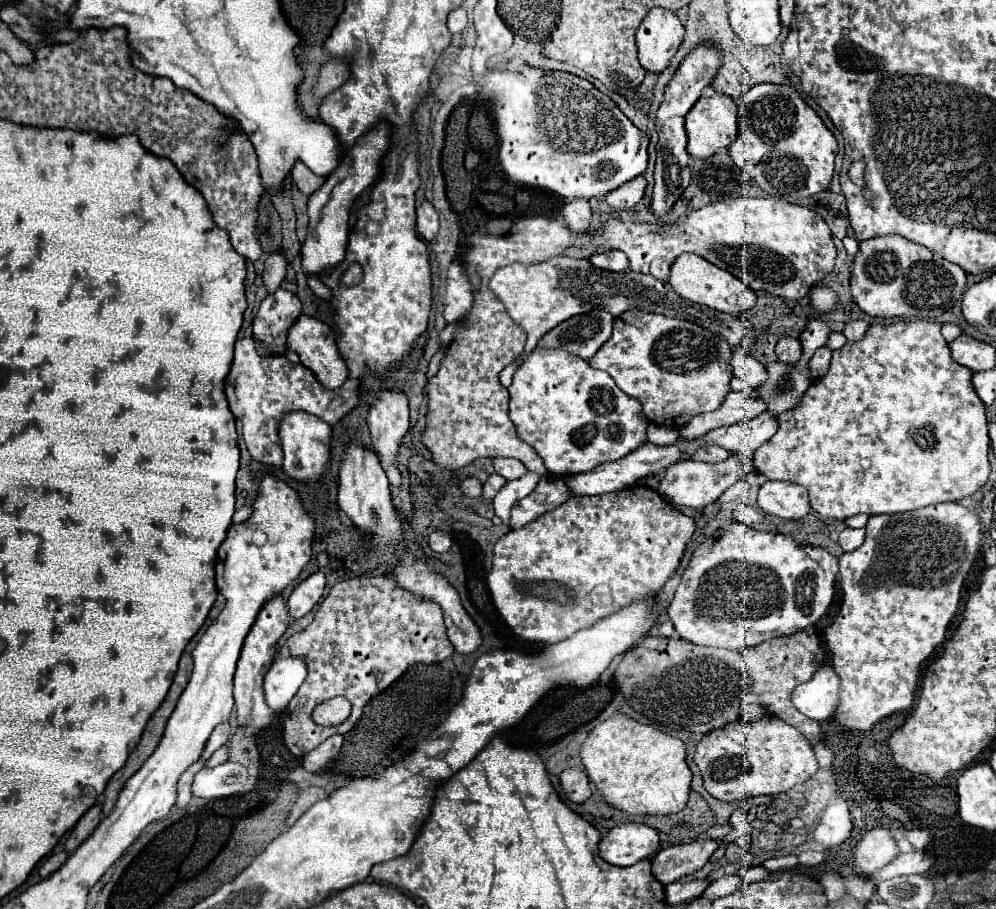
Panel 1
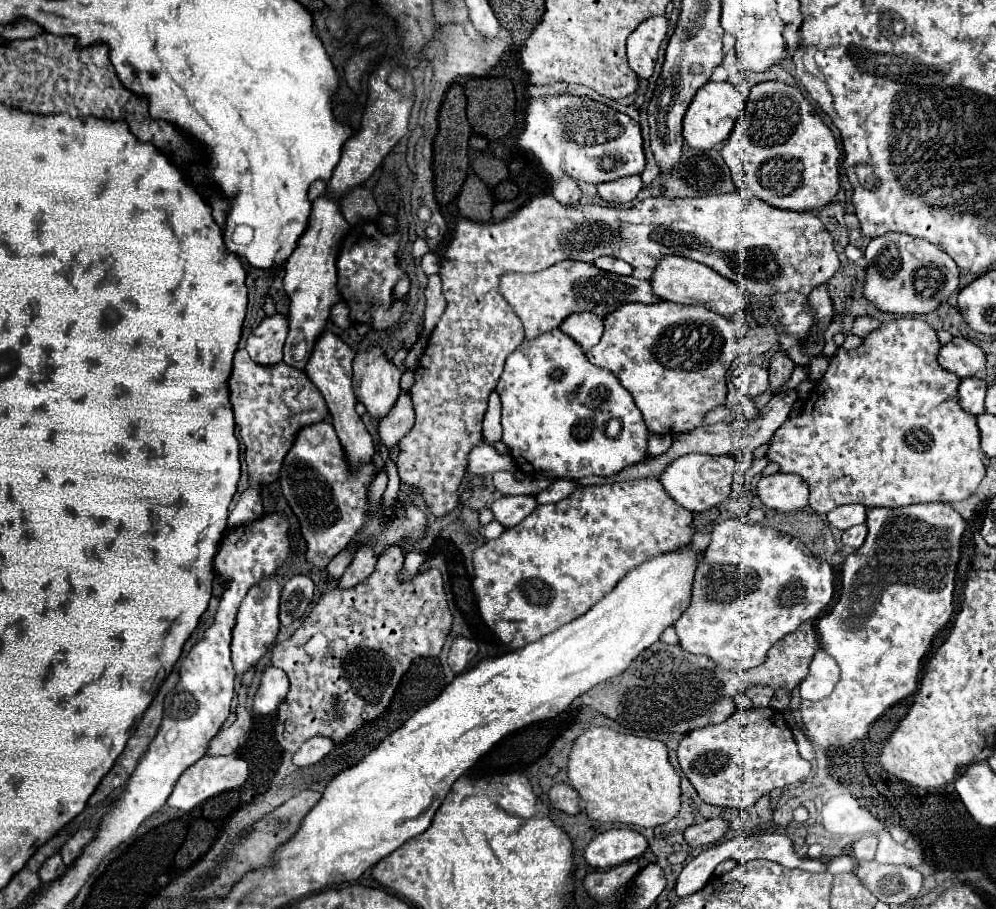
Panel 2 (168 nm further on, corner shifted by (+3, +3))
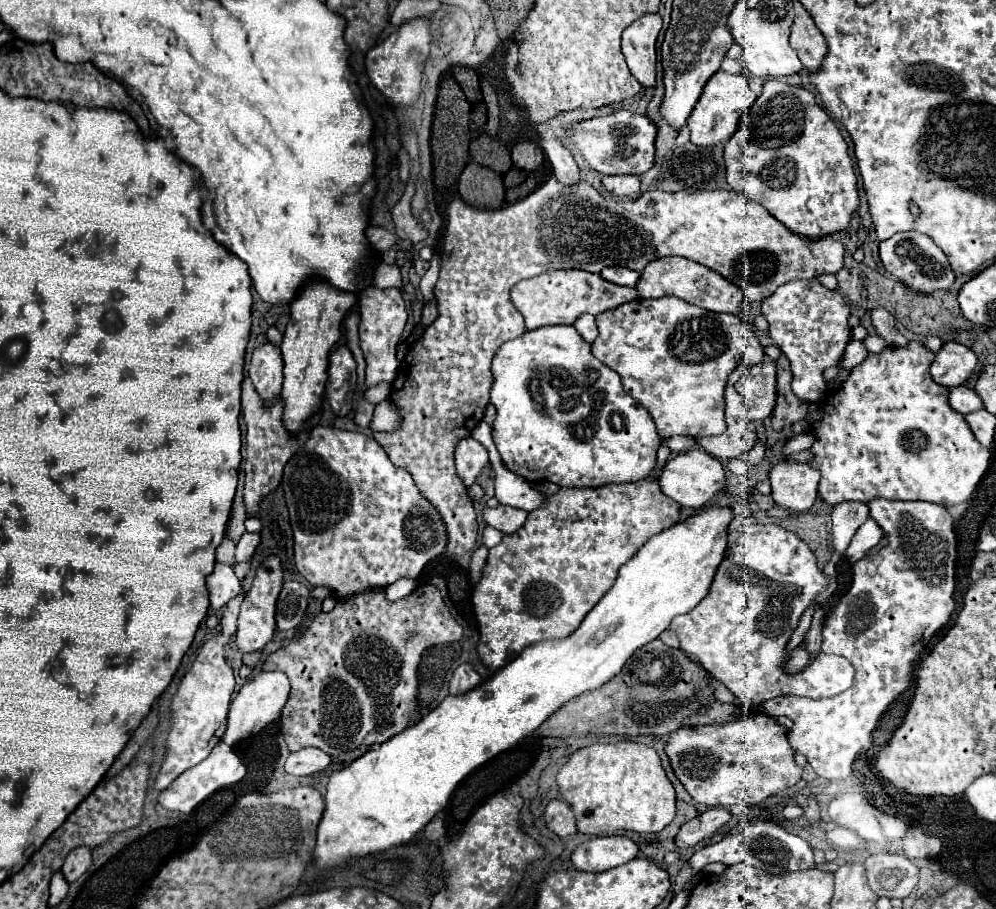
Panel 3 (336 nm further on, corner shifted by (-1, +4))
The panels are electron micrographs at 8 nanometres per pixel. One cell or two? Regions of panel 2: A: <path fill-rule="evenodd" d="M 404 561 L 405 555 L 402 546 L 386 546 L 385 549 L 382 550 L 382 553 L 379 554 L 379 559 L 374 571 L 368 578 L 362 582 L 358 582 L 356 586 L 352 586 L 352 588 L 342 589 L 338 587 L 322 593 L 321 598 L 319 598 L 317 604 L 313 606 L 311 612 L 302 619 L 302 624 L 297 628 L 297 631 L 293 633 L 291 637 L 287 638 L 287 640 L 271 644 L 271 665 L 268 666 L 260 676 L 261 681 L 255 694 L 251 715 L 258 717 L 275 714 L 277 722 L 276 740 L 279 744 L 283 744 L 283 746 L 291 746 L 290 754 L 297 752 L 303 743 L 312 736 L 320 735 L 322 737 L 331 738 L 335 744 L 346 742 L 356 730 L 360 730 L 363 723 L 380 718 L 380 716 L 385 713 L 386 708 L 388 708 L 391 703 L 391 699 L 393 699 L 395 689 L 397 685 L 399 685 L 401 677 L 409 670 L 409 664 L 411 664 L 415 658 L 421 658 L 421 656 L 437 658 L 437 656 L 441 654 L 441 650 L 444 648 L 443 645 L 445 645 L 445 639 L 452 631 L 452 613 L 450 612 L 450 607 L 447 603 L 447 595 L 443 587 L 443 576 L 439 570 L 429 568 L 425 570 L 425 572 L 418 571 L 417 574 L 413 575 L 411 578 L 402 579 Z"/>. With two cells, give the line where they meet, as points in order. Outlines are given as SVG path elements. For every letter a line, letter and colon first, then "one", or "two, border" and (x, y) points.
A: two, border (271, 665), (279, 666), (289, 682), (289, 689), (275, 713)

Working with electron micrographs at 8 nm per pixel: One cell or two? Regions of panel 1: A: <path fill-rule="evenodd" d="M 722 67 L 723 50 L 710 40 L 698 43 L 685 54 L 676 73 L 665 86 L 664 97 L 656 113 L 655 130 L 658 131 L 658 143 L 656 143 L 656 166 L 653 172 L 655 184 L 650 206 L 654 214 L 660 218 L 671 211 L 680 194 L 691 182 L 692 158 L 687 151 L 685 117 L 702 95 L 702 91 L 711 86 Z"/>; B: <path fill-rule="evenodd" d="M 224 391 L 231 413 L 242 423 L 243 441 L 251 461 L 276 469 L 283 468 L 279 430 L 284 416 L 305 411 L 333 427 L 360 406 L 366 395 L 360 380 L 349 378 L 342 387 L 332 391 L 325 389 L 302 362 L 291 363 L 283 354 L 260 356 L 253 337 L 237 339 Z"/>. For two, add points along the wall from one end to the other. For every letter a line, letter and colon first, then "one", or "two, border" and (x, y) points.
A: one
B: one

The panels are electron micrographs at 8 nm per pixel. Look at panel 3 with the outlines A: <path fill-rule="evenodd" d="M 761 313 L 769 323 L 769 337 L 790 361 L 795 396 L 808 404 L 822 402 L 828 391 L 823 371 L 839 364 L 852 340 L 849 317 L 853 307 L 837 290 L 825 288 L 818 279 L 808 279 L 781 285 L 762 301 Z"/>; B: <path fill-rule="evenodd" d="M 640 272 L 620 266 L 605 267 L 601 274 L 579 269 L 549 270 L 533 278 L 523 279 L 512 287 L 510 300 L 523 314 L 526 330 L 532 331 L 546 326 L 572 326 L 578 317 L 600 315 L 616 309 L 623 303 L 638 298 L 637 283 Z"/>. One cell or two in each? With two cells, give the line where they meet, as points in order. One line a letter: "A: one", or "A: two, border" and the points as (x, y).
A: one
B: two, border (600, 274), (605, 280), (635, 288)

